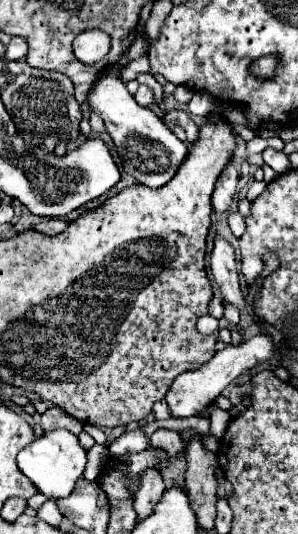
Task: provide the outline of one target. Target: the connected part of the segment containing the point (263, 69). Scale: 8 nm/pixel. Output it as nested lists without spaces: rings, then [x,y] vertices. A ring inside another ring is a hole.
[[[261,57],[257,63],[253,63],[253,73],[259,77],[271,77],[275,71],[277,59],[275,57]]]

